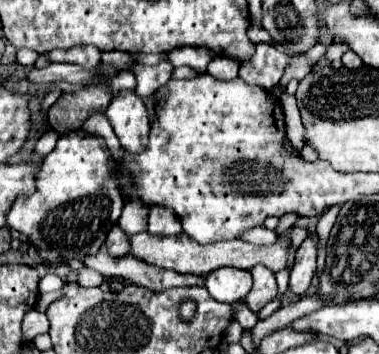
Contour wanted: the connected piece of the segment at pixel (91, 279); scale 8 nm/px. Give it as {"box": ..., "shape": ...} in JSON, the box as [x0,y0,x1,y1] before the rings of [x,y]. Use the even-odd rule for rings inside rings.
{"box":[79,269,103,287],"shape":[[[79,269],[79,285],[83,287],[99,287],[103,283],[101,273],[89,273],[85,269]]]}

